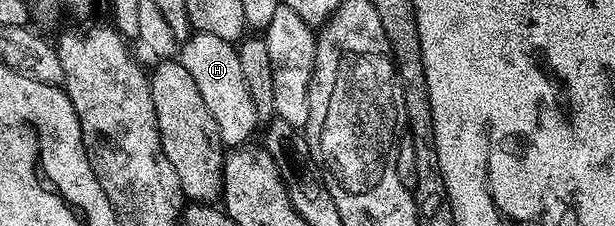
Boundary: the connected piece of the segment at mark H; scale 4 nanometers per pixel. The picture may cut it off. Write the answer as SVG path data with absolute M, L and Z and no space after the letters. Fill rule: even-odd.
M194 31L181 42L180 60L188 70L188 75L192 75L192 80L196 82L208 111L212 111L212 119L216 119L223 146L237 147L247 144L253 138L250 136L253 135L254 128L259 128L260 122L252 95L248 95L248 86L244 84L237 48L216 35Z

